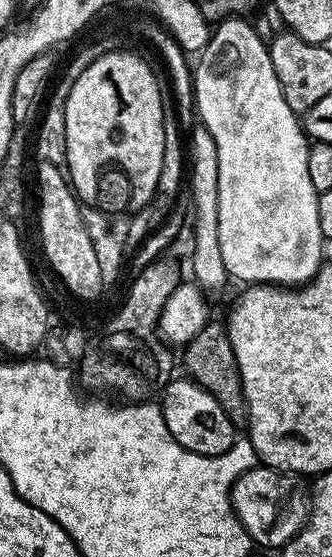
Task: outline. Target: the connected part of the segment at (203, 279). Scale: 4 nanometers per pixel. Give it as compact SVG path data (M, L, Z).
M192 129L189 134L189 142L191 138L189 202L193 207L193 214L195 210L195 247L191 250L192 275L190 274L190 277L204 292L212 292L211 290L219 290L229 282L225 260L221 257L221 240L217 236L217 144L213 144L213 136L209 136L207 130L195 129Z

